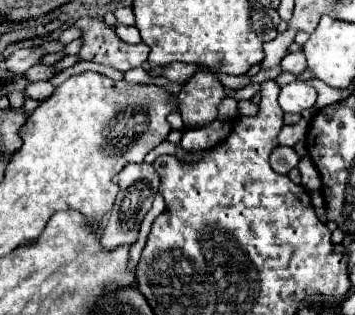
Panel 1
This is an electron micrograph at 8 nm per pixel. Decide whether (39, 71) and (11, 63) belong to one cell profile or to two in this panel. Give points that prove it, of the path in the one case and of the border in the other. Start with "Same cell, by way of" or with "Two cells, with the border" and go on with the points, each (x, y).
Two cells, with the border (24, 74), (33, 65), (36, 65), (37, 63), (41, 62)

